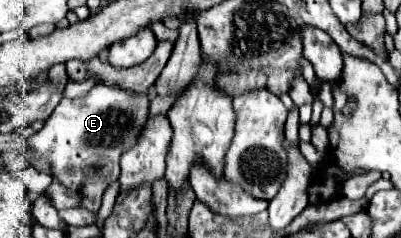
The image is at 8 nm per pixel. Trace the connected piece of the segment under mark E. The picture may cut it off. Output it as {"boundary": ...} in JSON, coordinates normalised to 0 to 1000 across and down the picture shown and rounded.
{"boundary":[[[242,357],[202,416],[152,416],[132,492],[72,584],[72,609],[92,660],[127,685],[147,769],[212,828],[202,870],[247,887],[257,803],[297,744],[302,643],[337,609],[367,483],[372,416],[362,399]]]}

